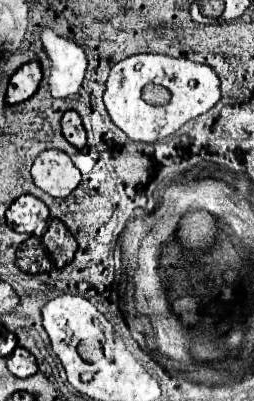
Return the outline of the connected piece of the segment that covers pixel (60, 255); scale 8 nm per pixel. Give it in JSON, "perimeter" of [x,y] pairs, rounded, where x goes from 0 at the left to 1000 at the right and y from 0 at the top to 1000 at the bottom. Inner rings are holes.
{"perimeter":[[[232,544],[201,549],[201,559],[177,579],[169,613],[185,618],[201,648],[217,653],[224,668],[264,663],[287,648],[295,623],[303,623],[303,603],[295,603],[287,584],[264,574],[264,564]]]}

